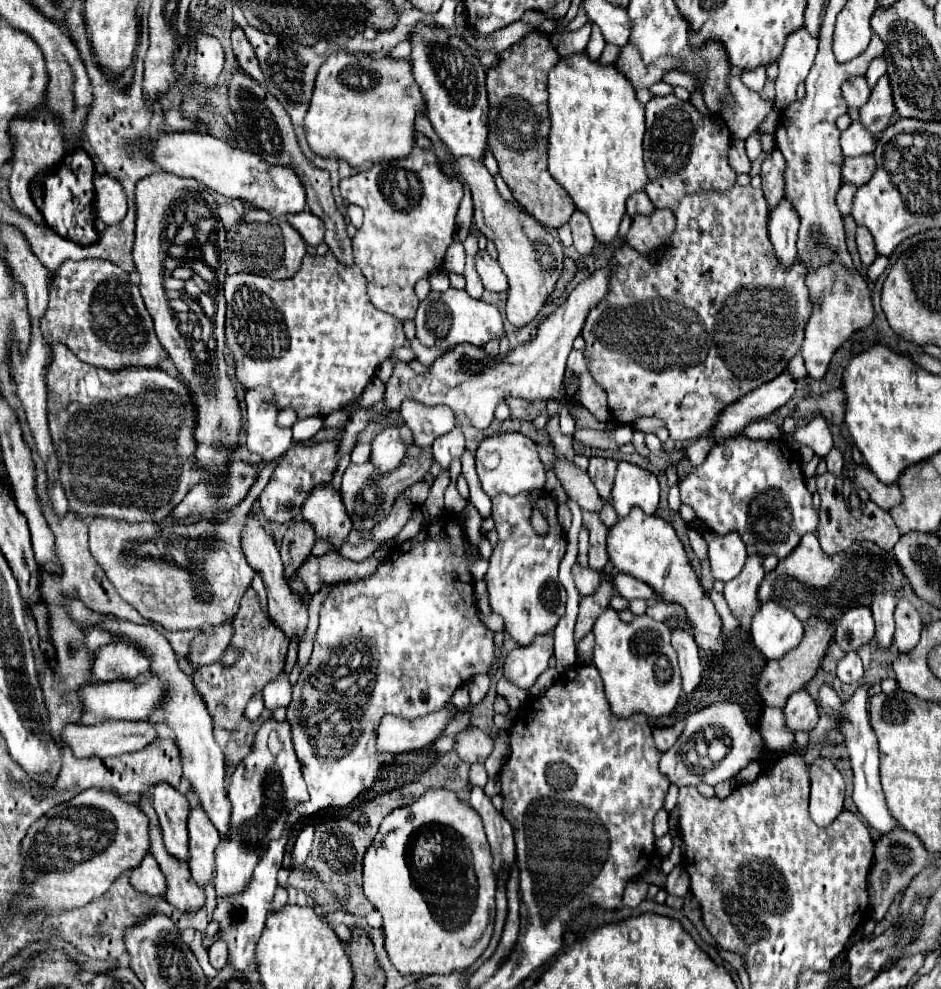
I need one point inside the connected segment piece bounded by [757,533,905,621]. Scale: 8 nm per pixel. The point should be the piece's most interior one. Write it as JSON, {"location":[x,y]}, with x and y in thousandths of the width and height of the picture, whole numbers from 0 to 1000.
{"location":[859,588]}

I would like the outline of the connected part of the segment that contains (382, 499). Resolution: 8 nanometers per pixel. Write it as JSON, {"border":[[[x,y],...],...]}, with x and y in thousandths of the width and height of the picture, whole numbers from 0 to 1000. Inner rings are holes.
{"border":[[[450,454],[447,460],[443,460],[443,462],[433,462],[416,478],[401,478],[401,474],[396,474],[394,468],[386,468],[386,470],[373,468],[365,480],[362,505],[367,507],[367,515],[375,527],[375,533],[384,535],[386,539],[396,535],[396,531],[401,531],[401,527],[405,527],[405,523],[413,521],[424,498],[428,498],[433,492],[450,486],[450,482],[456,478],[458,470],[460,470],[460,462],[458,462],[456,454]]]}

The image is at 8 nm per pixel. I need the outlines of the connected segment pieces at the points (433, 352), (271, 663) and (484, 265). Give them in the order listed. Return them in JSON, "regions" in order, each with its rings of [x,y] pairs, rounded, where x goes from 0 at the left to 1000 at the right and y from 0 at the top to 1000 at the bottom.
{"regions":[[[[437,345],[435,351],[439,353],[439,357],[443,359],[443,363],[445,363],[450,369],[458,369],[464,361],[469,361],[469,357],[475,355],[475,353],[469,353],[469,351],[450,351],[450,349],[443,347],[443,345]]],[[[269,596],[260,598],[256,606],[256,614],[250,626],[245,628],[245,632],[250,636],[245,654],[256,658],[256,664],[252,666],[252,670],[243,676],[235,674],[233,670],[226,670],[226,672],[214,674],[205,683],[205,691],[209,699],[214,701],[216,709],[220,711],[220,717],[226,725],[228,735],[237,735],[241,739],[250,737],[250,733],[258,727],[258,719],[267,703],[271,703],[275,697],[279,697],[286,689],[290,689],[301,678],[305,652],[307,652],[307,646],[303,644],[303,640],[299,640],[296,634],[290,634],[290,630],[277,618],[273,600]]],[[[509,254],[507,256],[505,268],[507,268],[507,276],[509,276],[515,292],[520,292],[520,294],[539,294],[537,276],[530,270],[530,266],[520,260],[518,254]]]]}

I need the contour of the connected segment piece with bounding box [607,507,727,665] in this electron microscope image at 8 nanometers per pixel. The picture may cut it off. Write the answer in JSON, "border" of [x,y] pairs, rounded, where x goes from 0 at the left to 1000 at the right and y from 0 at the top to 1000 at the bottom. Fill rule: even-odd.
{"border":[[[675,513],[671,515],[666,523],[658,525],[658,529],[651,535],[647,535],[645,553],[647,553],[649,569],[654,571],[656,577],[685,587],[707,610],[717,610],[728,616],[730,628],[736,636],[736,646],[745,658],[745,664],[762,672],[773,660],[768,630],[751,598],[745,594],[743,583],[739,575],[734,573],[730,559],[722,543],[717,541],[715,533],[707,525],[690,523]]]}

